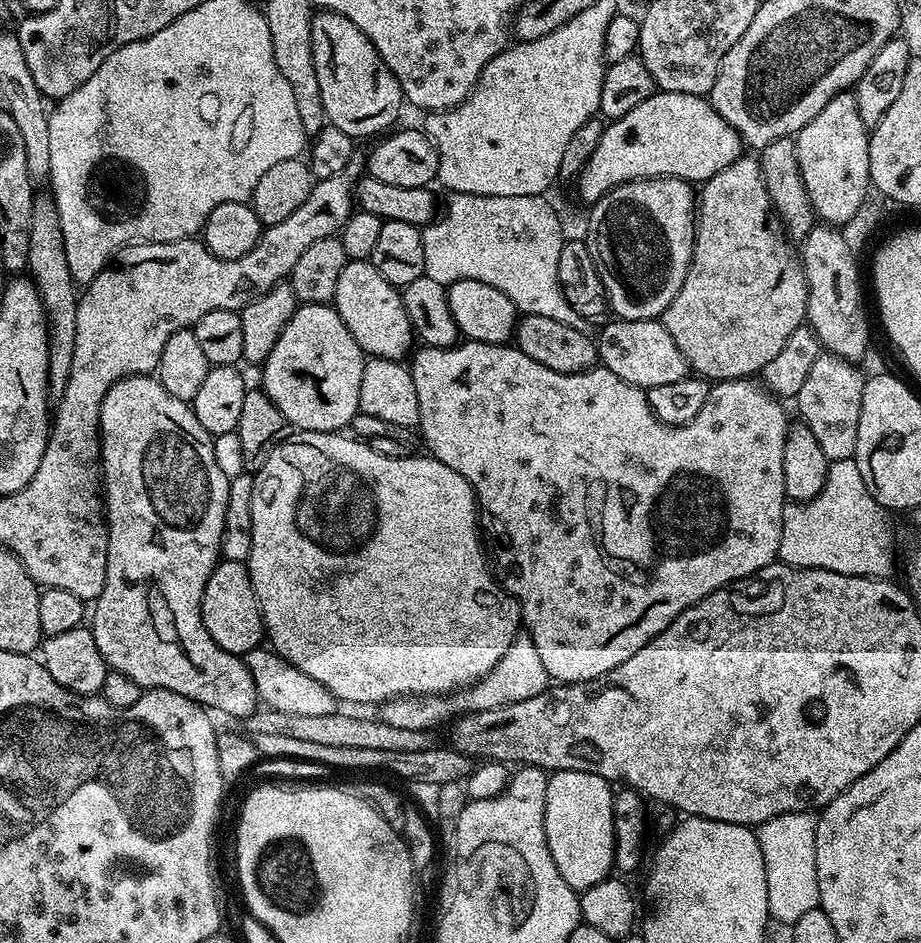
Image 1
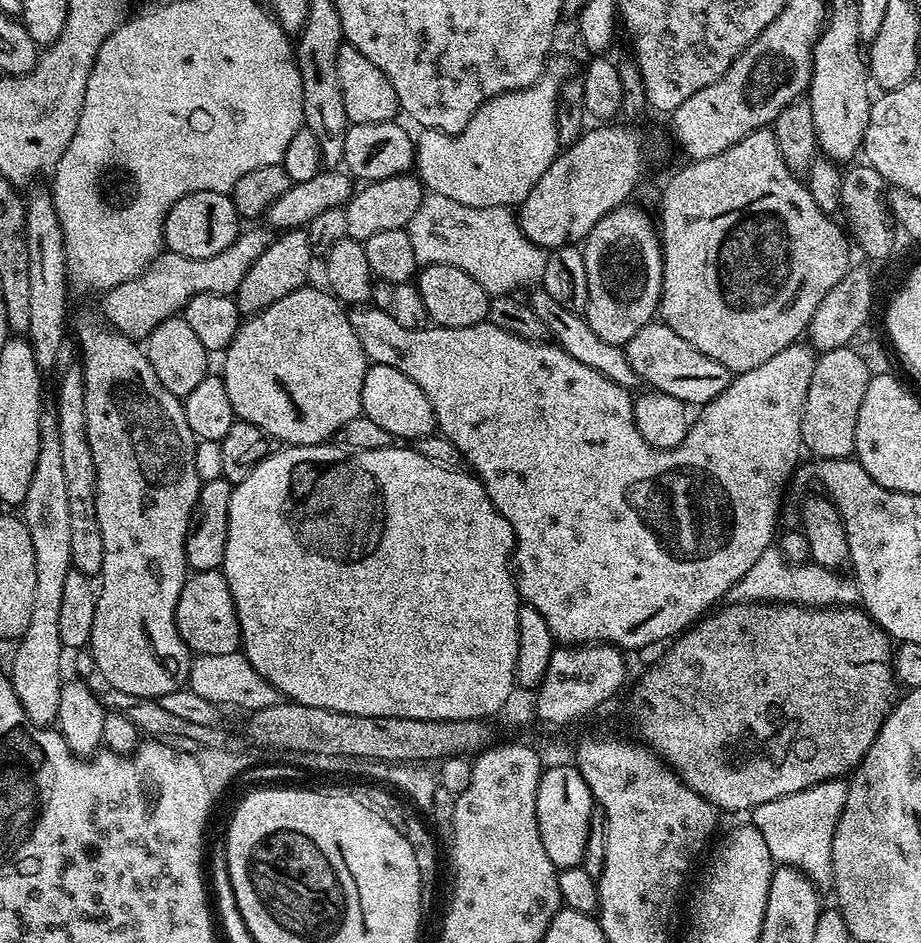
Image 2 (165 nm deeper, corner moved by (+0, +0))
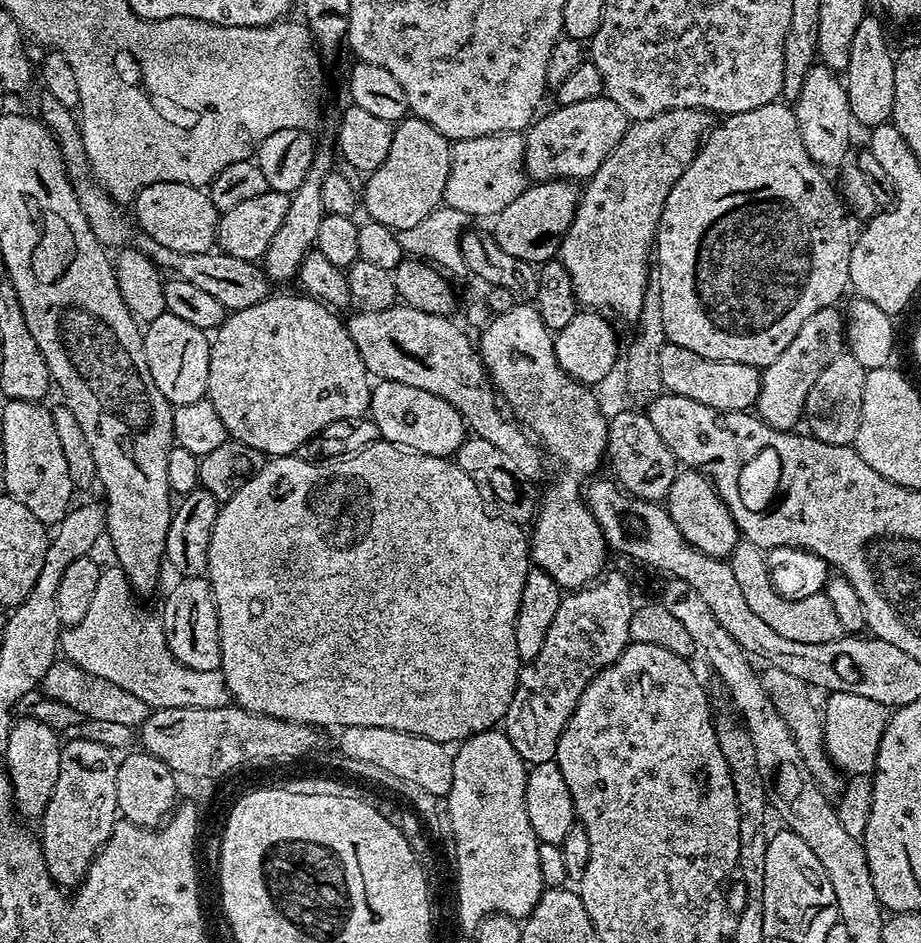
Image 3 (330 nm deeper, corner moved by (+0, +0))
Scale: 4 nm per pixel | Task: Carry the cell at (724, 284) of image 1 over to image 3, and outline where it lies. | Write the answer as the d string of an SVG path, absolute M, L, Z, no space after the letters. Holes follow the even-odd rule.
M773 102L766 106L758 106L754 110L734 112L723 117L720 125L709 131L701 143L700 151L686 166L682 178L674 182L670 194L664 203L660 225L656 231L654 245L654 276L660 283L662 321L665 326L667 343L686 346L686 350L694 350L694 354L702 354L702 358L721 360L722 362L742 362L746 366L765 369L770 362L775 362L794 342L798 330L818 310L839 305L840 295L850 288L850 254L856 245L858 224L850 215L841 194L827 180L825 169L815 164L802 144L802 134L798 130L796 113L784 102Z

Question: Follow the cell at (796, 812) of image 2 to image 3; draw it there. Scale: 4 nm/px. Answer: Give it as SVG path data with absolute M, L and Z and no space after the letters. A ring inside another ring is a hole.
M764 664L759 669L759 676L766 694L773 700L782 718L805 759L806 767L828 794L836 794L842 788L842 773L828 757L824 749L824 705L826 696L821 689L813 688L802 678L794 678L794 674L786 674L786 670L778 670L778 666Z

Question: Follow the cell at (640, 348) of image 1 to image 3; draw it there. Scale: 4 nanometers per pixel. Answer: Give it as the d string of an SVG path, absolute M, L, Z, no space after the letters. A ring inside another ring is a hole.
M667 343L661 352L660 370L663 387L671 395L694 398L694 402L702 402L702 406L710 406L719 412L747 412L760 393L761 369L742 362L702 358L702 354L686 350L686 346Z

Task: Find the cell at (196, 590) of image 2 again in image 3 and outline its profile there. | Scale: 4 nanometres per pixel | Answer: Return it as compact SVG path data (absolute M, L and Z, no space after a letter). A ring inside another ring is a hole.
M185 576L177 581L169 590L168 597L164 600L164 612L162 611L164 637L170 654L174 654L174 658L182 662L182 666L190 666L190 670L217 670L222 658L222 646L212 585L204 576Z

